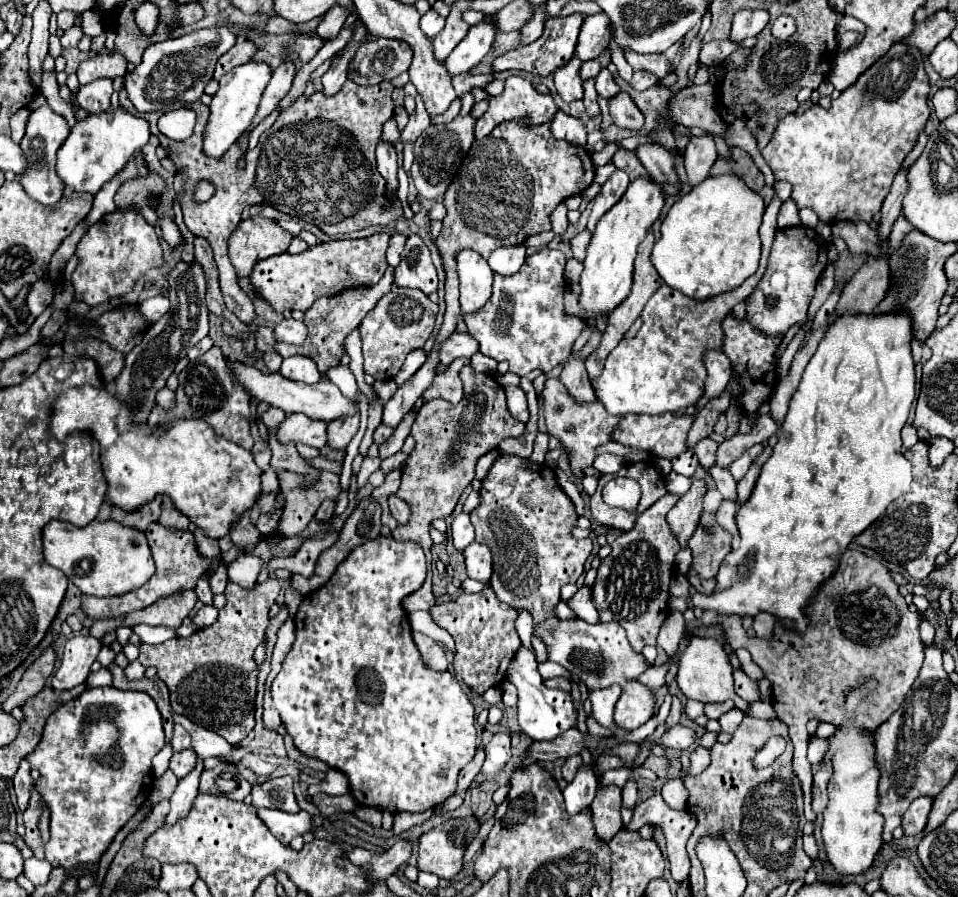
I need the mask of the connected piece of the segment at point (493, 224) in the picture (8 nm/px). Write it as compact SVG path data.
M508 121L504 125L498 125L488 137L472 143L456 177L452 179L452 183L444 193L446 217L442 219L442 231L436 237L436 247L444 259L444 271L446 271L446 313L436 341L442 341L448 333L454 333L456 321L460 319L456 265L454 265L456 253L460 249L474 249L484 259L488 259L490 253L498 247L518 245L524 243L530 235L550 231L550 213L554 211L554 207L564 199L582 193L592 181L594 181L594 163L590 159L590 153L584 147L554 139L554 135L550 133L550 123L532 125L524 129L524 125L512 125Z

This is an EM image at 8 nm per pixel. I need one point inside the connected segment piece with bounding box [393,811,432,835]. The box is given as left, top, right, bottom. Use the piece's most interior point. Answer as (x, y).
(402, 822)

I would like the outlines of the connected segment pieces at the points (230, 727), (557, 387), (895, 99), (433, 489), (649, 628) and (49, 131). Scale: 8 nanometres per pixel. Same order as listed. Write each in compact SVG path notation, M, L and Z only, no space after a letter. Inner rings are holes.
M268 578L261 584L257 582L252 589L244 589L244 587L236 585L236 583L228 583L228 585L226 585L226 591L224 591L224 595L226 595L226 605L220 609L218 621L212 624L212 627L198 629L194 635L190 635L190 637L186 637L186 639L174 637L174 639L170 639L170 641L160 643L160 645L140 645L140 657L138 657L138 661L140 661L144 667L156 667L156 669L158 669L158 677L160 677L160 679L168 685L168 689L170 689L170 705L172 705L172 711L176 711L176 713L188 717L190 721L194 721L194 723L198 723L198 725L202 725L202 727L206 727L206 729L218 733L218 735L224 737L226 741L242 741L242 739L254 729L254 711L256 711L256 703L254 703L254 701L256 701L256 683L258 683L258 665L254 663L254 649L256 649L258 643L264 639L264 633L266 633L266 627L268 627L268 611L270 611L270 607L274 605L280 589L281 587L278 580L274 578Z
M546 379L542 399L548 435L554 435L564 447L572 449L570 467L576 477L582 477L582 471L586 467L592 467L592 461L596 459L596 447L610 441L612 429L616 427L616 421L620 421L620 417L608 415L598 401L594 401L594 405L576 405L576 401L568 401L568 393L564 393L564 385L560 385L558 379Z
M898 41L892 45L890 53L880 57L866 73L862 73L852 87L842 91L840 97L832 101L830 109L816 105L802 115L794 113L784 117L772 141L762 149L762 157L770 165L776 179L790 181L792 199L800 209L814 209L824 223L834 223L840 217L842 221L856 217L856 221L860 219L870 223L872 215L880 211L904 157L916 145L916 139L930 117L928 91L930 85L924 71L922 53L916 47Z
M470 365L460 369L460 379L464 385L464 397L460 403L452 405L446 399L432 399L420 409L410 435L416 439L414 451L408 455L402 467L402 485L398 497L408 503L410 519L392 531L394 539L416 541L422 545L426 557L427 576L424 585L412 595L402 599L406 613L416 609L428 611L436 599L432 592L432 553L433 541L430 539L430 523L434 519L446 519L454 511L462 491L474 479L476 461L496 449L504 437L518 437L524 433L524 423L514 419L506 407L506 397L502 385L488 373L476 373Z
M666 493L650 509L638 515L630 531L618 535L612 543L612 553L602 561L596 583L592 587L592 603L598 609L600 621L616 621L626 633L630 647L640 653L646 645L656 645L658 631L668 617L668 585L674 577L674 555L680 551L672 537L666 513L678 503L680 495Z
M42 105L32 111L28 125L26 125L26 133L20 141L20 149L24 151L29 163L28 170L21 174L20 185L28 191L26 195L30 199L34 197L34 201L40 201L42 205L56 205L66 187L56 173L56 151L62 147L68 133L70 133L70 127L68 127L66 119L56 115L48 105Z

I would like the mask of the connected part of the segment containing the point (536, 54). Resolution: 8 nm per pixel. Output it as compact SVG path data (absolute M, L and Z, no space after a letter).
M578 13L568 15L566 23L562 19L560 21L558 19L548 19L546 25L544 25L544 33L542 33L542 37L538 41L534 41L532 45L526 45L522 49L514 49L514 51L508 51L508 53L496 57L492 61L492 73L500 73L500 71L508 71L508 69L518 69L518 71L528 71L528 73L540 75L540 77L552 75L556 69L560 69L562 65L566 65L572 59L582 21L584 21L584 17L578 15Z

